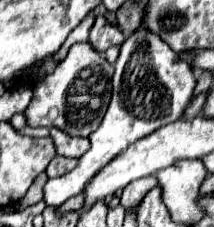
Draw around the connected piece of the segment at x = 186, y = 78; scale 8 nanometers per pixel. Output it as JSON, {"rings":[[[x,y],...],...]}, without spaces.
{"rings":[[[140,25],[124,43],[120,49],[120,57],[116,61],[116,71],[112,77],[114,89],[112,89],[112,101],[110,107],[96,131],[90,135],[90,149],[80,157],[80,163],[70,173],[48,179],[44,185],[44,201],[46,205],[58,207],[66,199],[78,195],[88,181],[98,173],[108,161],[112,161],[118,153],[122,153],[130,143],[134,143],[140,137],[150,135],[152,131],[182,119],[186,107],[194,99],[194,87],[196,79],[192,75],[190,65],[180,57],[182,53],[172,51],[156,33],[146,31],[144,25]]]}

